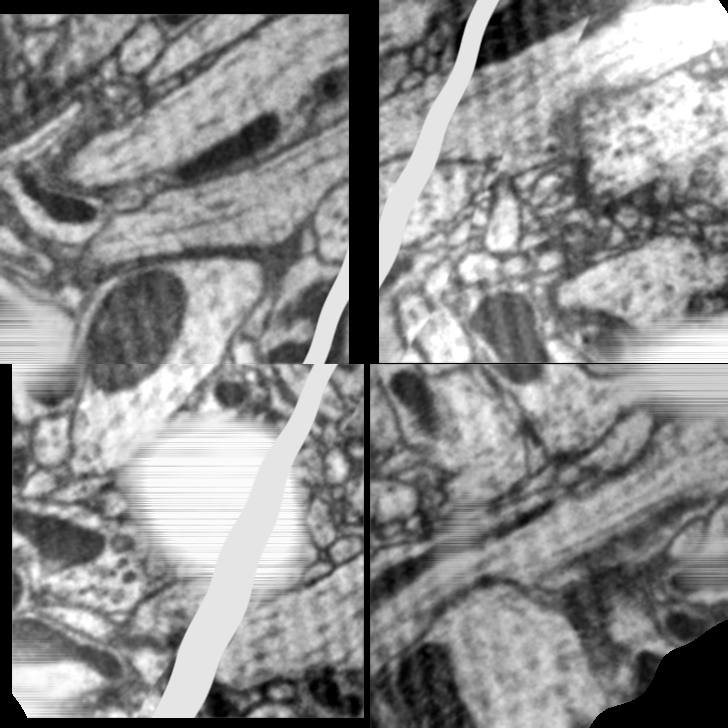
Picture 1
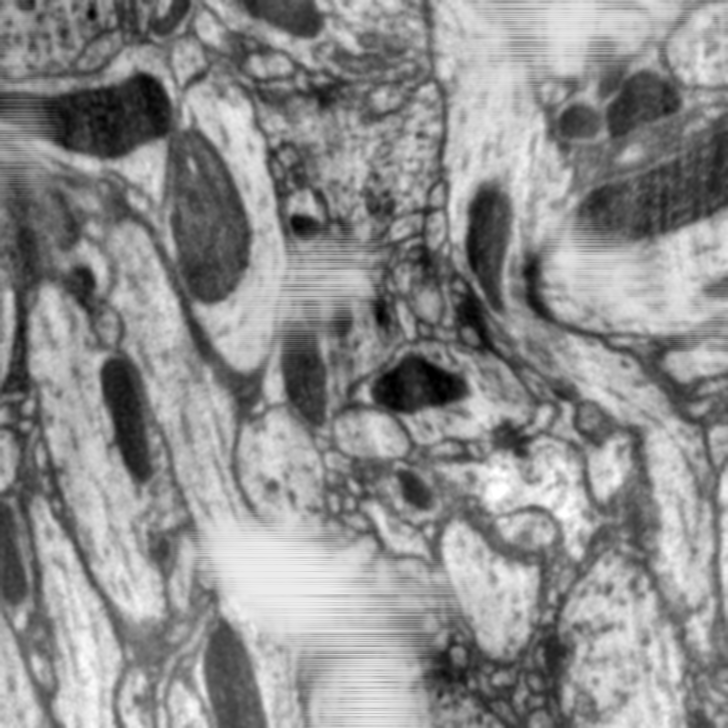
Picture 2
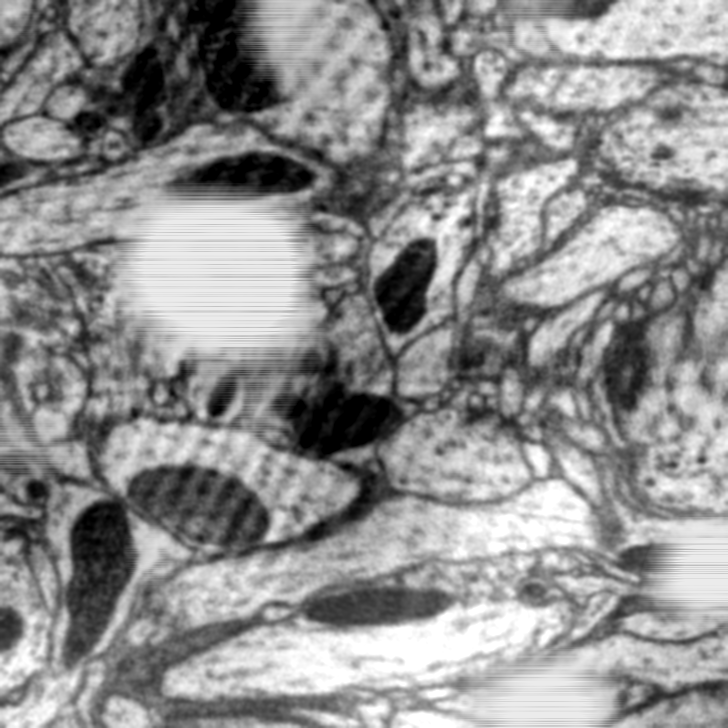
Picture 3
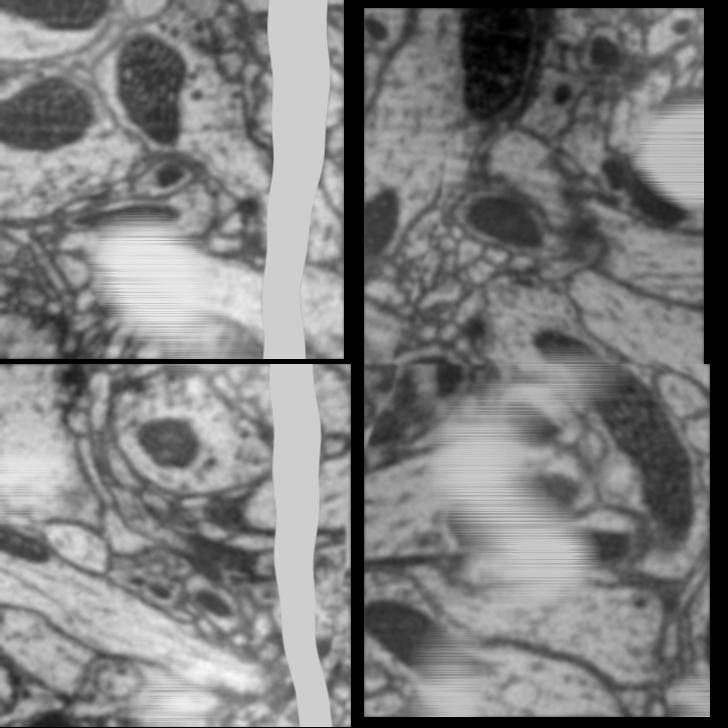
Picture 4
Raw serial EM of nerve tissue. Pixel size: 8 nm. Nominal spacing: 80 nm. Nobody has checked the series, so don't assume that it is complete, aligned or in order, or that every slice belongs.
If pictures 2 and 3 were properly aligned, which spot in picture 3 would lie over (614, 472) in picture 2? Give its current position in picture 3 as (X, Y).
(535, 146)

